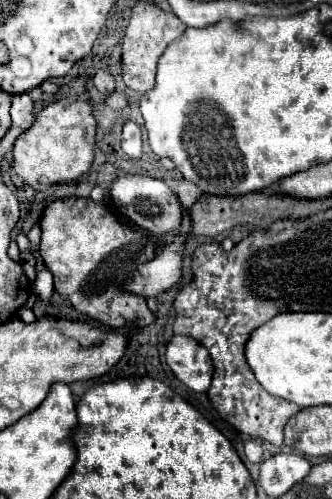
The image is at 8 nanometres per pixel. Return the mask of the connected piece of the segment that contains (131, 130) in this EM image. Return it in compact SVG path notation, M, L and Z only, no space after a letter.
M128 120L122 130L122 150L130 158L140 158L142 156L142 130L136 122Z

